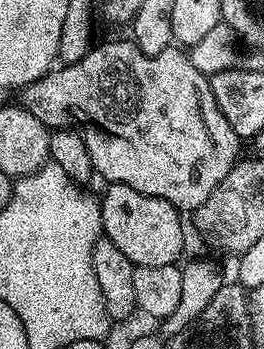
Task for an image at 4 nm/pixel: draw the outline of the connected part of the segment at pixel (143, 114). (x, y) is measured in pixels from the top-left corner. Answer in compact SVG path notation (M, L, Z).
M126 41L107 42L104 46L92 45L90 52L81 60L60 65L48 72L44 78L38 78L36 82L22 87L21 105L24 110L37 116L37 120L41 120L41 124L45 124L48 128L74 128L82 134L83 143L89 150L89 156L93 160L95 174L98 177L107 178L108 183L129 184L129 188L133 188L145 196L157 196L161 200L169 200L169 204L173 204L175 209L180 212L186 212L186 210L193 212L205 200L209 200L209 196L215 191L217 184L221 184L221 180L225 180L225 176L229 176L229 172L240 157L241 139L237 136L237 132L233 132L233 128L229 128L229 120L225 120L225 116L221 116L221 108L217 108L217 100L213 100L208 75L197 72L197 68L193 68L190 57L182 49L169 48L165 52L157 52L157 56L148 58L136 48L134 41Z

